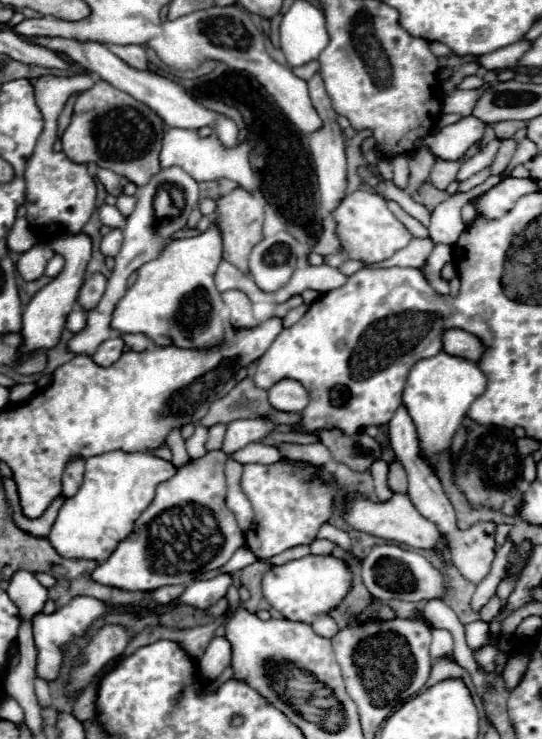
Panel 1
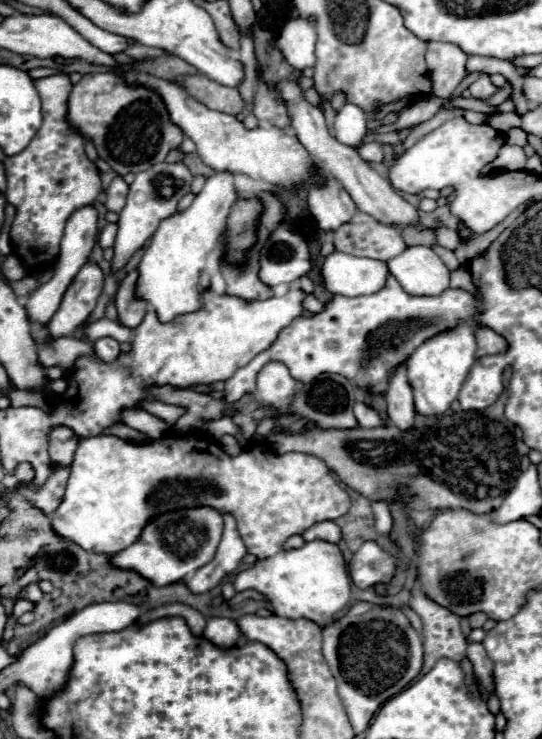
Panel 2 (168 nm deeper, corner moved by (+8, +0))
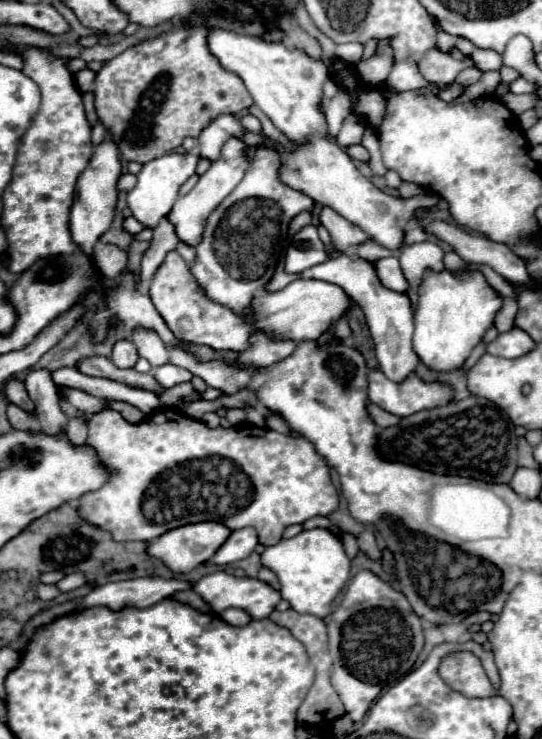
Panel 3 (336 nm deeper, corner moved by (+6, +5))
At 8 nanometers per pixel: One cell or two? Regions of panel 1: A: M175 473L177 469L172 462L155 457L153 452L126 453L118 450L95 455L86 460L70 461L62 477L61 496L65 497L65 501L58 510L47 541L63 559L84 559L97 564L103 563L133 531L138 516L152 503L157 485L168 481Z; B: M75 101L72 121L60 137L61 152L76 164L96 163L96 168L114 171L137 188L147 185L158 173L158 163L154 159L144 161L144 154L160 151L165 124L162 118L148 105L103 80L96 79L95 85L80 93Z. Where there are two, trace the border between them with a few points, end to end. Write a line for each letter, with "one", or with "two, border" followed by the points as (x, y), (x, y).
A: two, border (85, 460), (83, 478), (79, 488), (70, 498), (65, 499)
B: one

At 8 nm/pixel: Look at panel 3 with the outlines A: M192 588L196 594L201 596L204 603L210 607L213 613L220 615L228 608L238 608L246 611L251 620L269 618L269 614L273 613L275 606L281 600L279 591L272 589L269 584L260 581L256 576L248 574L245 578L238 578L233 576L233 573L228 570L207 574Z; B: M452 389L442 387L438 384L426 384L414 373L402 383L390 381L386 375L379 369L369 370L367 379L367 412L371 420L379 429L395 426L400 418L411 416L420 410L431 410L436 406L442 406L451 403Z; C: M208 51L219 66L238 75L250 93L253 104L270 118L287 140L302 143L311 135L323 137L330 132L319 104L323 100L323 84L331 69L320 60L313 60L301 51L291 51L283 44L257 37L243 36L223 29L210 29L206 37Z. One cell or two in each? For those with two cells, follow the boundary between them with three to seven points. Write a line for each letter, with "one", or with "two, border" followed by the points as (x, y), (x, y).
A: one
B: two, border (367, 401), (375, 403), (399, 418)
C: one

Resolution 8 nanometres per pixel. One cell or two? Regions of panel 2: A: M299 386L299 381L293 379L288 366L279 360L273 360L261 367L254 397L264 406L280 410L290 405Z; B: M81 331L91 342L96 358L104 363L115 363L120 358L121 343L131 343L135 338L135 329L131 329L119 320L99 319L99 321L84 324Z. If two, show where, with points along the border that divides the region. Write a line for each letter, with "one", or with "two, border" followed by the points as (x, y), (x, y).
A: one
B: two, border (92, 343), (97, 338), (107, 336), (114, 338), (120, 344)

